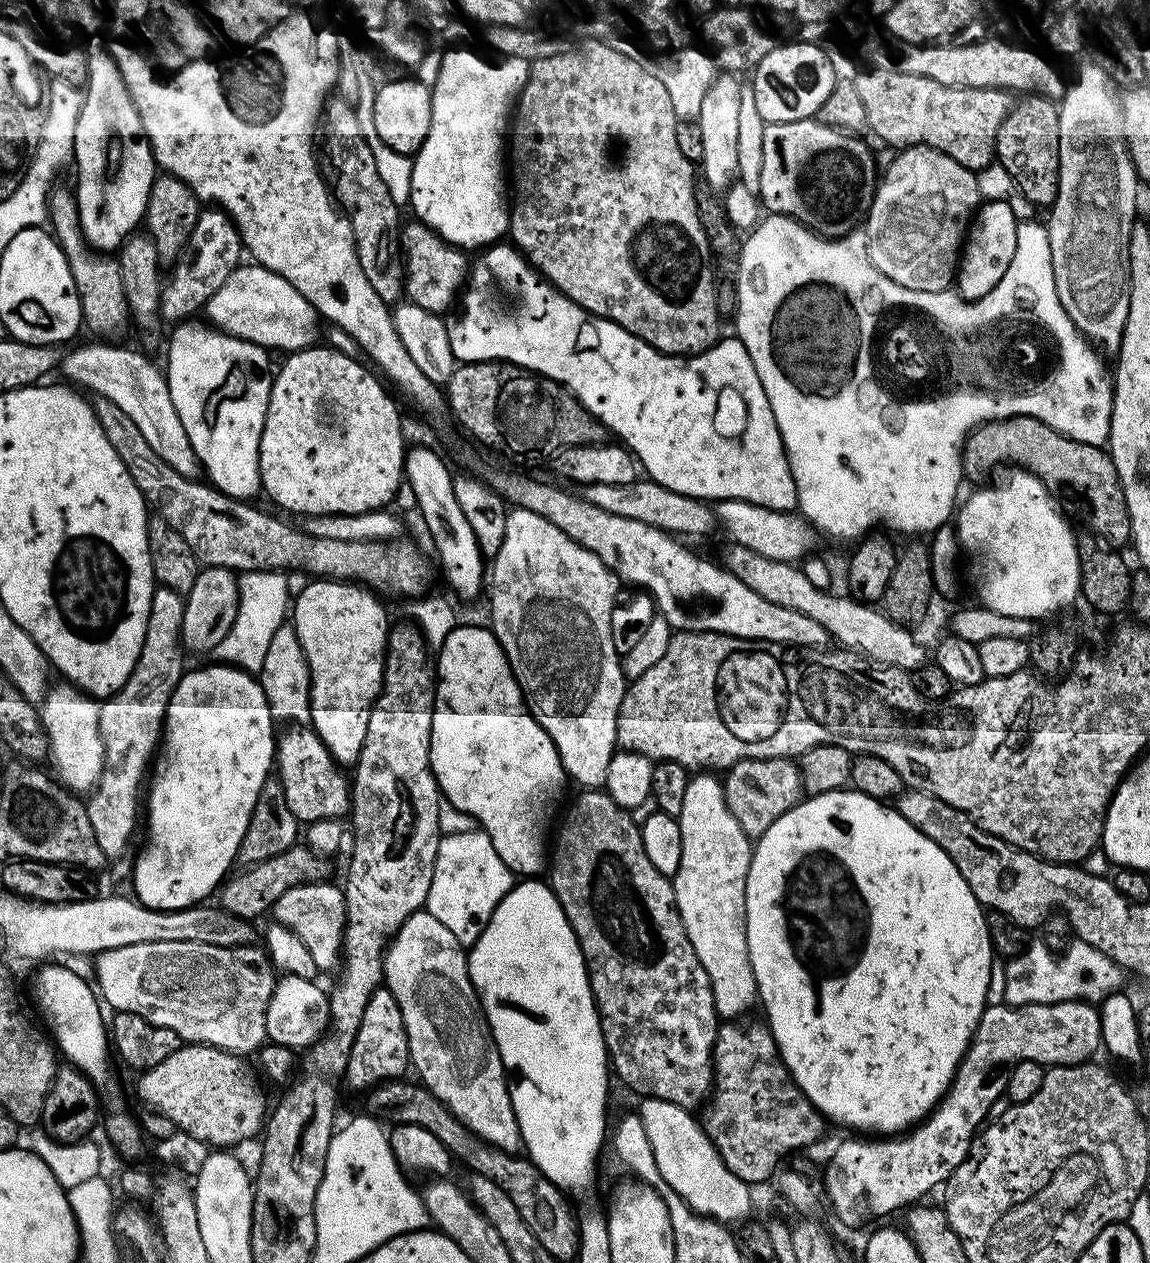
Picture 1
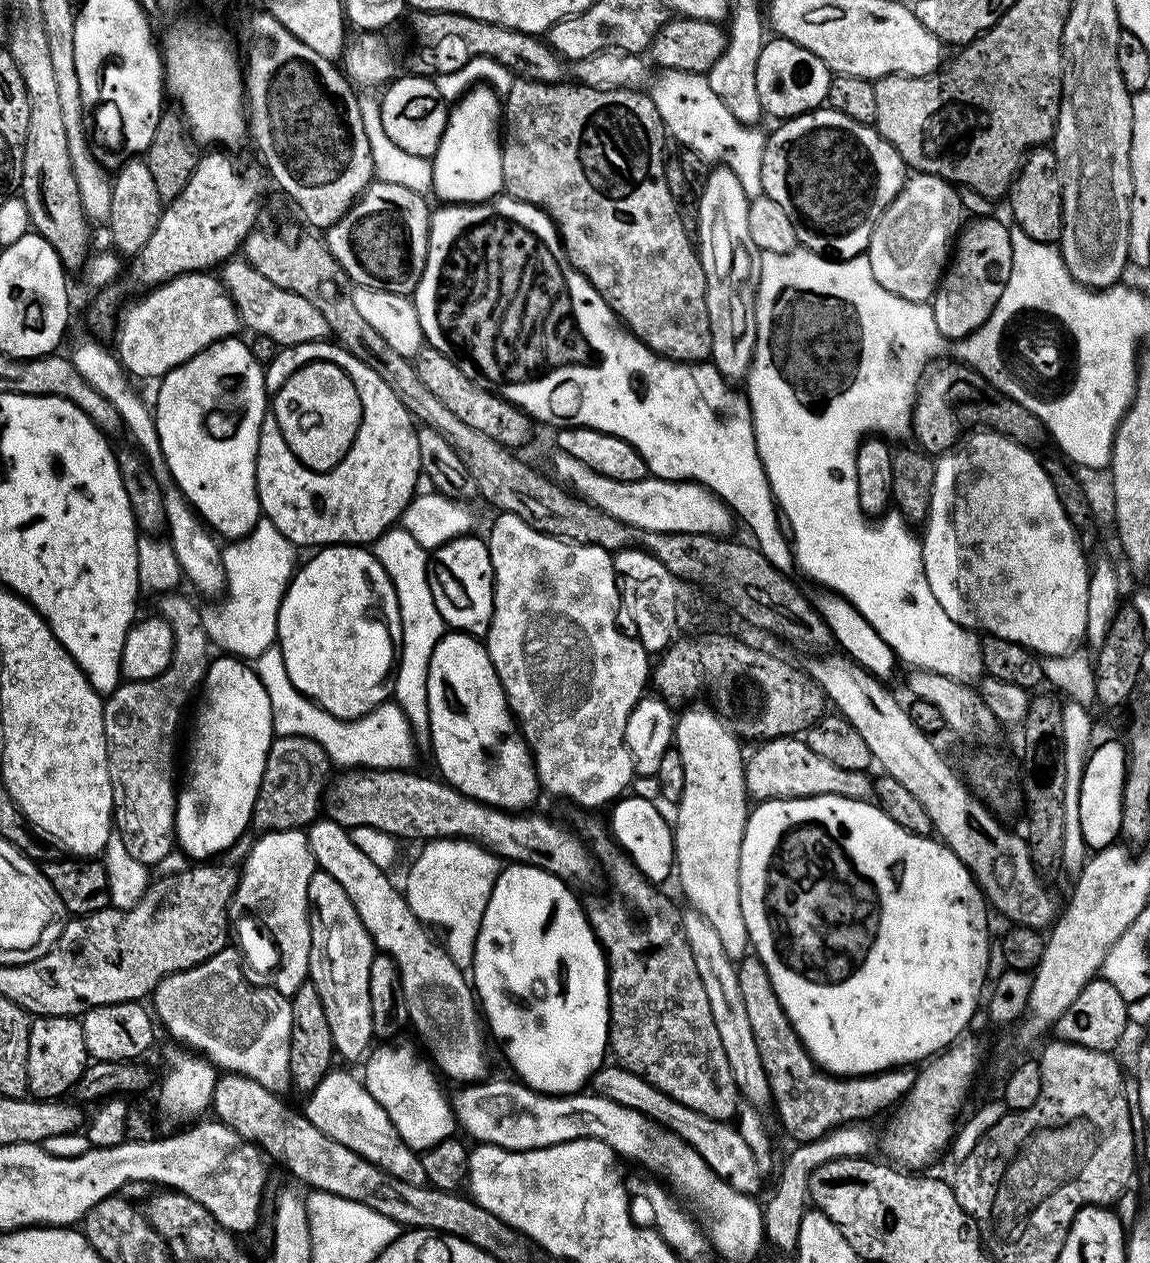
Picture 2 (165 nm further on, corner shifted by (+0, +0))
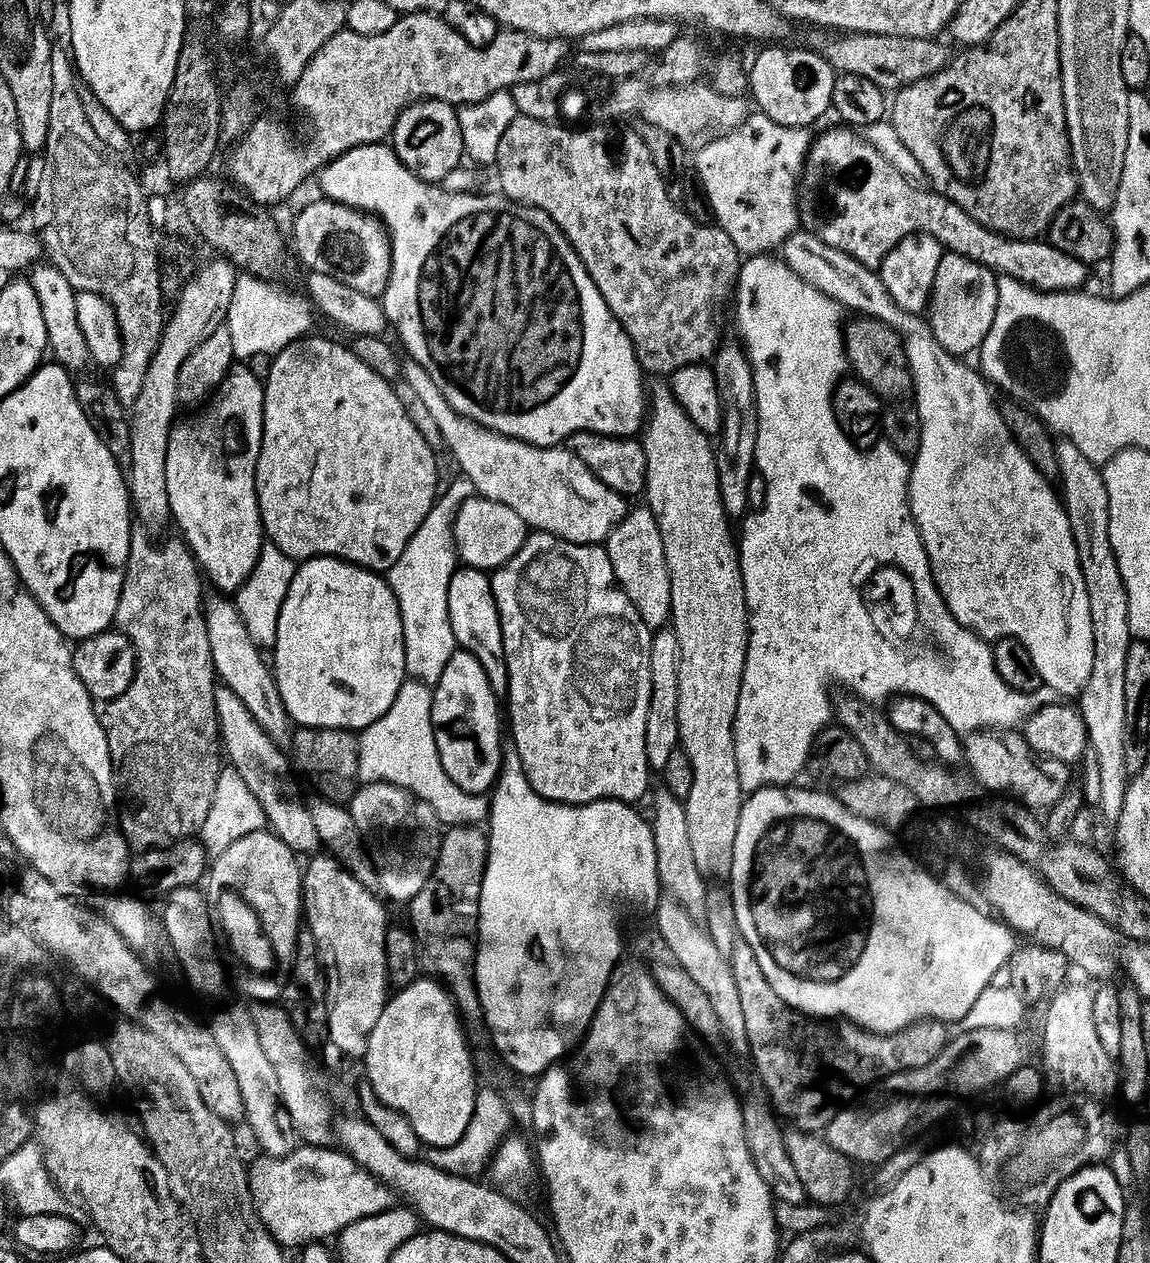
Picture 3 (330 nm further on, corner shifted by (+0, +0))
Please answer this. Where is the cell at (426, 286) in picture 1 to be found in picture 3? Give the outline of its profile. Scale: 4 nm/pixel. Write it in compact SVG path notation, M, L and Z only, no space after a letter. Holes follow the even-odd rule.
M319 199L310 201L301 212L295 213L290 233L291 247L292 244L296 247L307 271L330 274L336 281L345 282L346 286L359 293L373 298L381 297L389 281L389 266L392 263L392 242L388 238L388 229L375 215L351 208L348 204L340 204L337 200Z

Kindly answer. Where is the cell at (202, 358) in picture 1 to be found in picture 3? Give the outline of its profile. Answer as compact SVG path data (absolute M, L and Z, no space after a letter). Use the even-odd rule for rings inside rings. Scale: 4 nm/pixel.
M233 366L221 381L219 387L212 392L207 401L204 413L197 420L184 420L173 423L172 432L168 435L168 449L166 450L166 494L170 498L170 510L174 524L180 527L179 535L182 537L188 549L192 551L199 571L213 584L215 591L220 594L235 594L244 585L246 578L254 570L254 566L260 557L260 545L265 543L264 525L260 523L260 507L256 501L256 463L258 462L259 444L263 434L263 408L264 408L264 385L258 378L254 378L250 370L245 366Z

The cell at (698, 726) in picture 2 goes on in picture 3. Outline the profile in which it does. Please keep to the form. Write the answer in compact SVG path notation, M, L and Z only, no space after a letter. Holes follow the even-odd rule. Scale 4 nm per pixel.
M667 383L660 384L656 389L651 389L650 403L646 408L646 423L642 428L642 443L646 454L646 482L642 493L646 506L654 514L658 522L658 534L662 534L662 550L666 554L666 570L670 574L670 606L672 615L670 617L670 627L672 633L678 638L678 730L680 731L679 747L684 749L684 753L690 758L690 766L694 766L694 786L690 786L690 794L684 800L686 810L686 826L690 829L690 847L694 853L694 862L698 862L698 870L705 874L711 872L731 873L732 859L734 858L734 834L738 834L738 818L740 817L740 806L742 803L742 789L738 778L738 762L734 758L734 718L738 710L738 694L742 686L742 674L744 673L744 663L748 653L748 607L744 597L744 583L740 573L740 558L738 555L738 544L734 539L734 532L728 529L730 517L724 513L724 503L720 497L720 483L718 482L718 470L716 469L716 452L714 444L709 437L682 410L682 406L677 402L672 394L671 387Z

